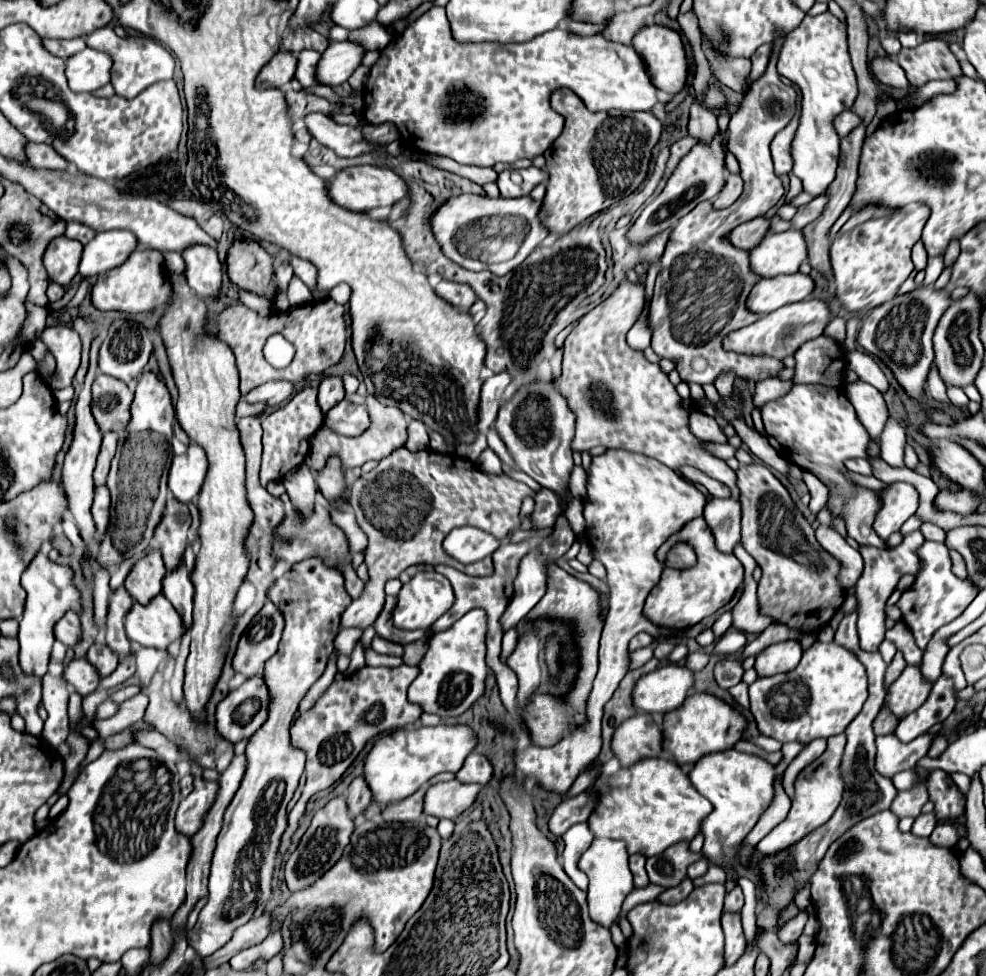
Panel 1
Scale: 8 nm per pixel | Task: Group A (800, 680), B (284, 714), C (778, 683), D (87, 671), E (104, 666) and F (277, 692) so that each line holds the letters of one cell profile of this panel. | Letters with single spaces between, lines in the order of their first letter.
A C
B F
D
E

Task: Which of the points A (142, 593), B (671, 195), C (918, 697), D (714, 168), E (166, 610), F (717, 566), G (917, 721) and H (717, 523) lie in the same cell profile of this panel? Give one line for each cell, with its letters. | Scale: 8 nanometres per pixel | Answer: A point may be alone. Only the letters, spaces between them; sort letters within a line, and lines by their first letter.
A
B D
C
E
F
G
H

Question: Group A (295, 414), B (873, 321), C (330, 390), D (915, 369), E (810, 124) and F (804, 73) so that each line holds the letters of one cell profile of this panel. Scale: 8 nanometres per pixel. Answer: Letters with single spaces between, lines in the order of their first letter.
A
B D
C
E F

